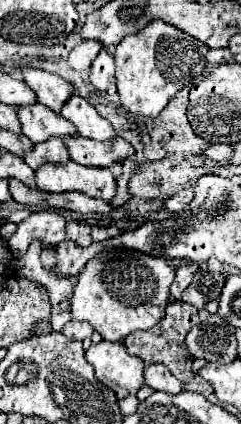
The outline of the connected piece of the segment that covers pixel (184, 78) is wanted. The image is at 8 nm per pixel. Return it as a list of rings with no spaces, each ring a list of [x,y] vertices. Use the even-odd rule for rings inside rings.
[[[153,21],[145,29],[123,37],[115,47],[115,77],[121,105],[129,113],[157,117],[179,89],[203,73],[207,51],[201,41],[165,21]]]

